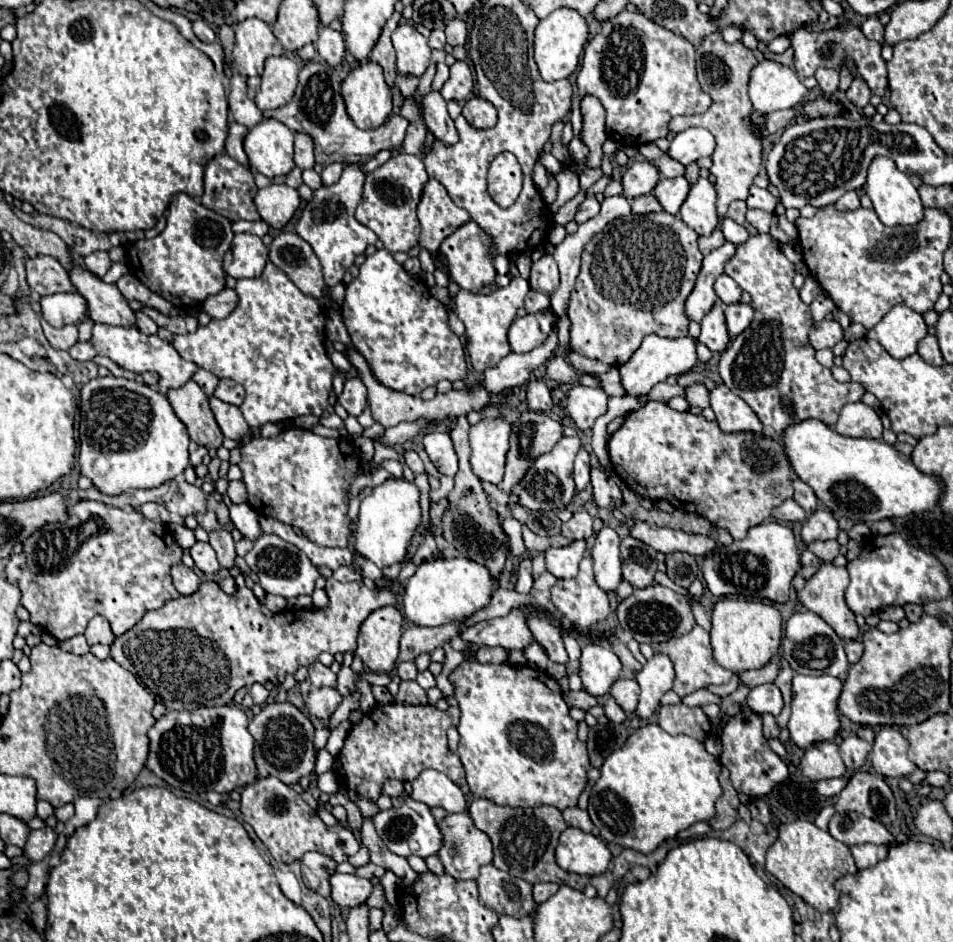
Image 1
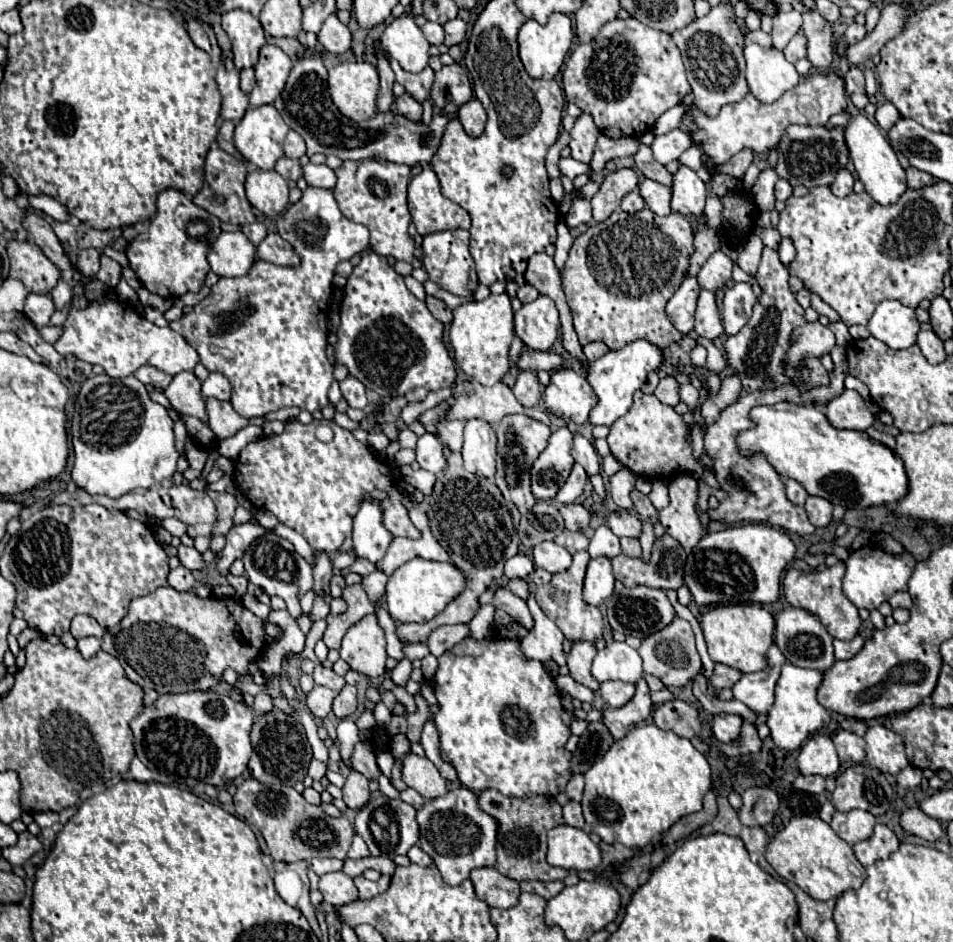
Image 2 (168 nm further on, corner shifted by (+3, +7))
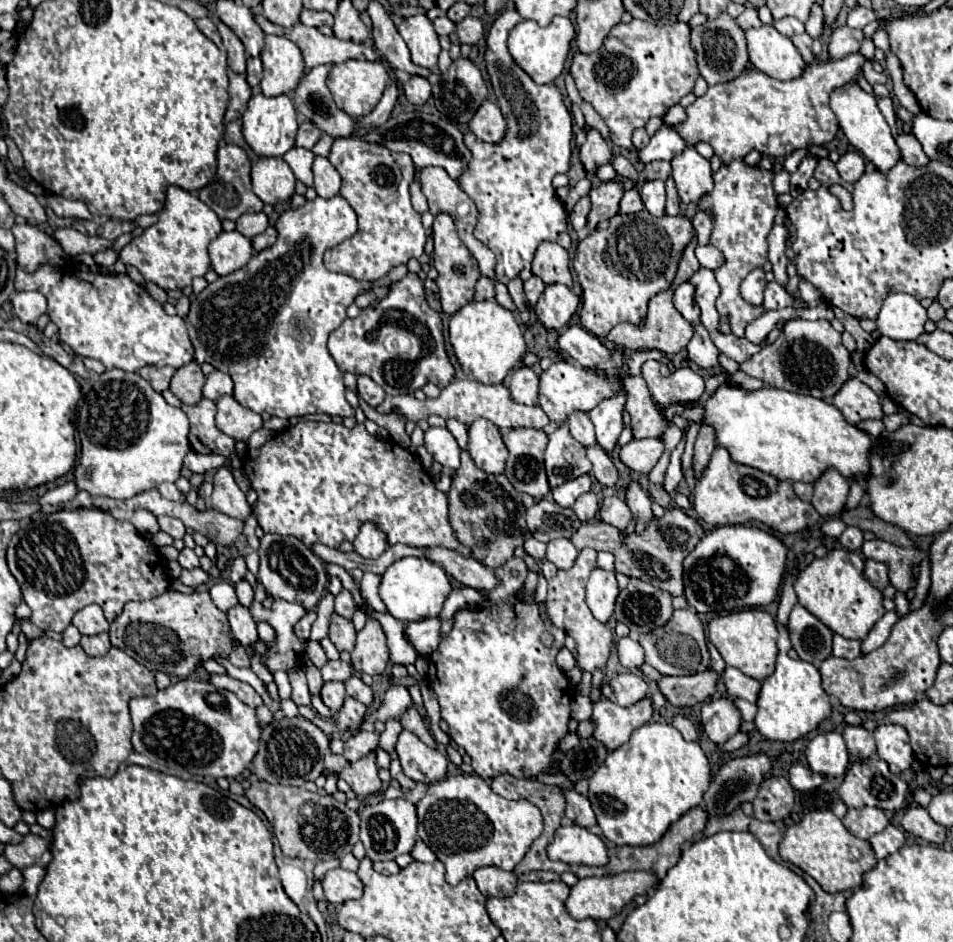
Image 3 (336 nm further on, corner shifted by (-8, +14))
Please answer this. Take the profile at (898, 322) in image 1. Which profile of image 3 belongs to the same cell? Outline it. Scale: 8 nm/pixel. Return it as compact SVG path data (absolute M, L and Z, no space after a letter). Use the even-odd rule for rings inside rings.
M890 294L878 312L876 324L882 336L892 340L916 340L924 334L926 310L910 294Z

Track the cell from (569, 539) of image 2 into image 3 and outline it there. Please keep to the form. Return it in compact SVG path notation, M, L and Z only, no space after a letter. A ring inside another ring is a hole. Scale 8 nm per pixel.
M670 508L666 514L658 520L652 518L652 522L646 526L642 534L626 534L622 536L622 530L604 524L604 522L586 522L578 528L578 532L570 538L572 544L582 550L582 548L594 548L594 550L604 550L612 552L616 556L616 572L622 572L630 578L640 578L644 582L650 582L652 586L670 592L672 596L682 596L684 586L682 586L682 562L684 558L694 550L694 546L700 542L704 536L702 526L698 520L682 512L680 508Z

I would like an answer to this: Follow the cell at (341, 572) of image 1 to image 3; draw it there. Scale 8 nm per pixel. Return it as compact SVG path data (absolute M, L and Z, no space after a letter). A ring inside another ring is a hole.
M342 590L338 596L336 596L336 608L334 608L334 612L338 614L338 616L342 616L342 618L352 618L352 614L354 614L354 602L352 602L352 594L348 592L348 590Z

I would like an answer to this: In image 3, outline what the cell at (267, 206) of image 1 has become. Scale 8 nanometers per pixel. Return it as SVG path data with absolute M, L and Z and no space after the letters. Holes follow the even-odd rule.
M260 158L252 164L252 190L266 204L290 202L296 176L284 158Z

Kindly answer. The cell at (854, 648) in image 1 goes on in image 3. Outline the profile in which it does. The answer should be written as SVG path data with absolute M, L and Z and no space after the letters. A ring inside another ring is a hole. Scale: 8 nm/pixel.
M836 634L832 640L832 656L854 660L860 656L860 642L858 640L846 640L846 638Z

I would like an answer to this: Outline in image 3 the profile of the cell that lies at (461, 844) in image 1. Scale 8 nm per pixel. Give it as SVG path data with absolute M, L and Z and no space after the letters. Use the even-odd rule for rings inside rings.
M456 774L446 776L428 786L422 800L416 804L418 812L418 836L424 844L438 856L438 860L446 866L446 882L458 884L466 876L480 866L496 866L512 872L514 866L524 858L530 844L542 834L542 816L540 810L528 800L506 800L490 790L486 780L478 774Z

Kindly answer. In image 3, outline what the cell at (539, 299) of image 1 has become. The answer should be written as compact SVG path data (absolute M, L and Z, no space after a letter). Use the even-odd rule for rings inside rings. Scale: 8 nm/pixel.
M532 276L524 282L524 292L526 292L526 298L528 298L530 306L536 306L538 296L544 292L544 288L546 288L546 284L538 276Z

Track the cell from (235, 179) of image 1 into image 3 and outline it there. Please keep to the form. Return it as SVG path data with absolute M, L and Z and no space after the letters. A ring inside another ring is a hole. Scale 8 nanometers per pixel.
M224 144L224 146L218 148L218 170L216 170L216 178L198 192L198 198L204 204L208 204L216 212L216 216L220 220L224 220L224 218L238 220L246 212L260 212L262 210L264 204L252 192L252 184L250 184L250 160L248 160L246 152L240 146Z

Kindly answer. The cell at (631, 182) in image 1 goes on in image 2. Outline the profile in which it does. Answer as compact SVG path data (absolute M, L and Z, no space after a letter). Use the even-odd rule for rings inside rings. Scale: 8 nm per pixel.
M621 169L621 171L613 171L609 173L603 183L601 183L601 189L597 195L593 195L591 199L591 205L593 205L593 219L597 223L605 221L619 205L621 205L621 199L633 191L635 187L639 185L639 177L637 177L637 171L635 169Z

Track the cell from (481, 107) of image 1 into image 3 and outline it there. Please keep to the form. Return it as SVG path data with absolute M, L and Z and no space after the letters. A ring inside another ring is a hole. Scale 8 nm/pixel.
M486 100L482 102L482 106L478 108L478 112L474 114L474 118L470 120L470 132L476 134L476 138L488 142L488 144L496 144L504 138L506 134L506 118L502 116L498 104Z

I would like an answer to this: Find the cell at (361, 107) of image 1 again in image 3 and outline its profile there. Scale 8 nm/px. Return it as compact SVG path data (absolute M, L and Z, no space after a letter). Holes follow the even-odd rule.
M346 60L342 64L334 64L328 74L328 88L332 92L332 98L340 110L344 110L352 118L362 118L364 114L370 114L378 100L382 98L382 92L388 84L390 76L382 62L368 62L368 60Z

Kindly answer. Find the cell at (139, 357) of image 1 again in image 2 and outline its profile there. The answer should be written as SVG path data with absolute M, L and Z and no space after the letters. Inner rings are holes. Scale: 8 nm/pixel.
M109 295L109 299L101 305L89 303L83 311L73 307L63 323L63 335L55 343L55 349L61 355L75 355L81 361L93 365L97 363L111 377L127 377L147 363L165 373L177 375L181 371L193 371L193 367L199 363L197 351L179 333L169 327L153 325L113 295Z

